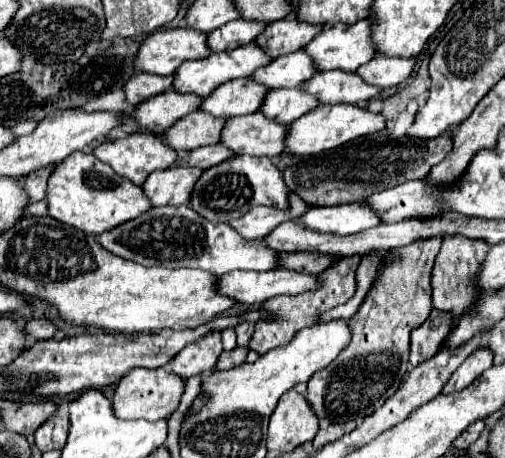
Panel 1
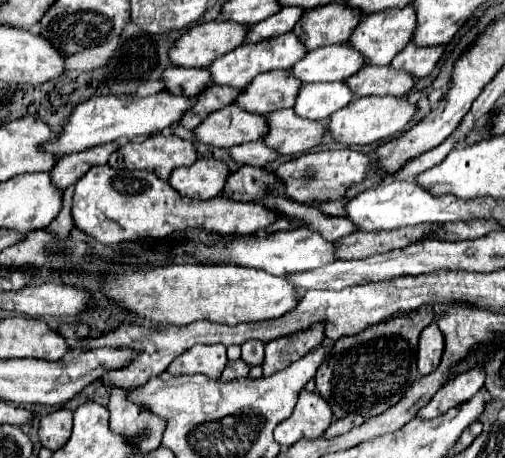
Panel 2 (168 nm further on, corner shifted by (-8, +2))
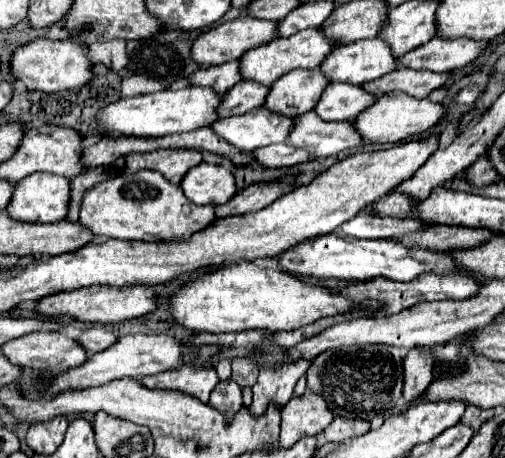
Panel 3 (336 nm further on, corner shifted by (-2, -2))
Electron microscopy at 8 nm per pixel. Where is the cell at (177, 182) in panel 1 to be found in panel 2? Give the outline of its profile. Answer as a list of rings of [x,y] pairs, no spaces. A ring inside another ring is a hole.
[[[198,158],[192,166],[176,168],[170,174],[168,184],[174,186],[180,196],[208,200],[222,192],[228,172],[228,166],[220,160]]]

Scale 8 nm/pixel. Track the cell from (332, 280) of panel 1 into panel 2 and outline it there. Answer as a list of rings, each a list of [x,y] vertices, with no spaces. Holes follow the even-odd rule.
[[[314,324],[314,328],[308,328],[306,332],[294,332],[294,336],[270,340],[264,348],[264,376],[272,376],[274,372],[290,366],[294,360],[300,360],[306,352],[322,344],[324,338],[322,324]]]

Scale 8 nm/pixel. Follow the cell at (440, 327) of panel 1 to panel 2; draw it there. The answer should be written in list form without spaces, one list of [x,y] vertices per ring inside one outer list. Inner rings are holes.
[[[432,322],[420,332],[420,346],[418,346],[420,374],[432,374],[440,364],[442,352],[444,352],[444,336],[436,326],[436,322]]]

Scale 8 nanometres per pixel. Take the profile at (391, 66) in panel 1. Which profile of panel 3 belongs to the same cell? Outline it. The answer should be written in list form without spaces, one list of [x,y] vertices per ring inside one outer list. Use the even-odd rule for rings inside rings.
[[[434,38],[428,44],[418,46],[412,52],[404,54],[400,58],[400,66],[432,72],[456,70],[474,62],[486,48],[488,42],[472,38],[456,38],[456,40]]]

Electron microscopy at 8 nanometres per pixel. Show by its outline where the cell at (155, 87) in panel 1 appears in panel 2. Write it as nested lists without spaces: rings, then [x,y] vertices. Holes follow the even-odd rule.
[[[174,66],[162,74],[162,82],[166,92],[194,98],[210,84],[210,74],[206,68],[176,68]]]

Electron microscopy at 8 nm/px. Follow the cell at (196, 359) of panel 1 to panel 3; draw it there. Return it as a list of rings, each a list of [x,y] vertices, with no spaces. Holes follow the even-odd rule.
[[[178,368],[172,372],[162,372],[156,376],[146,376],[140,380],[146,388],[152,390],[176,390],[188,396],[194,396],[202,402],[208,402],[212,388],[218,384],[214,368]]]

